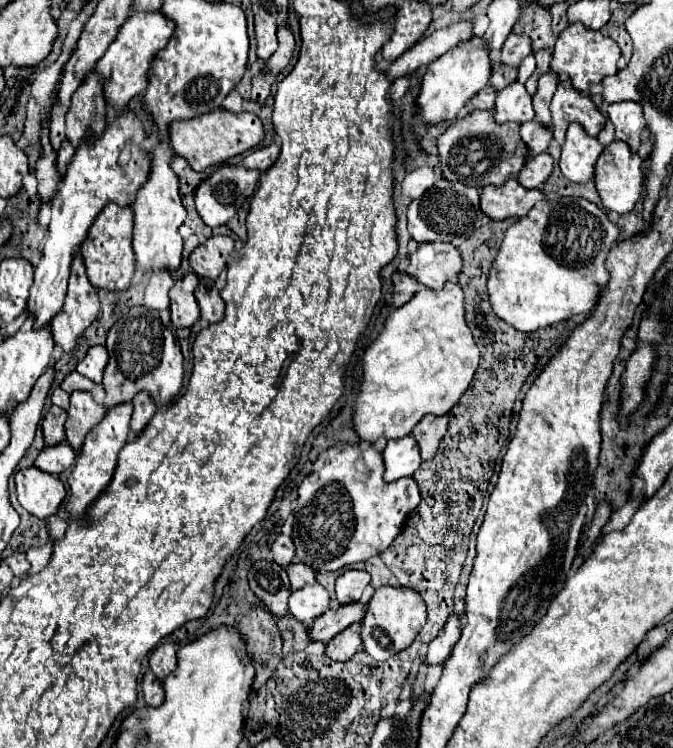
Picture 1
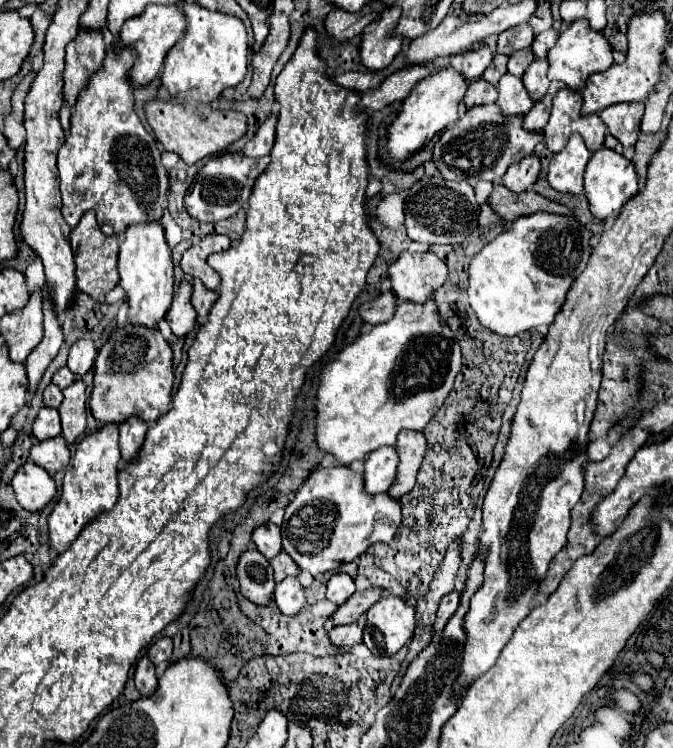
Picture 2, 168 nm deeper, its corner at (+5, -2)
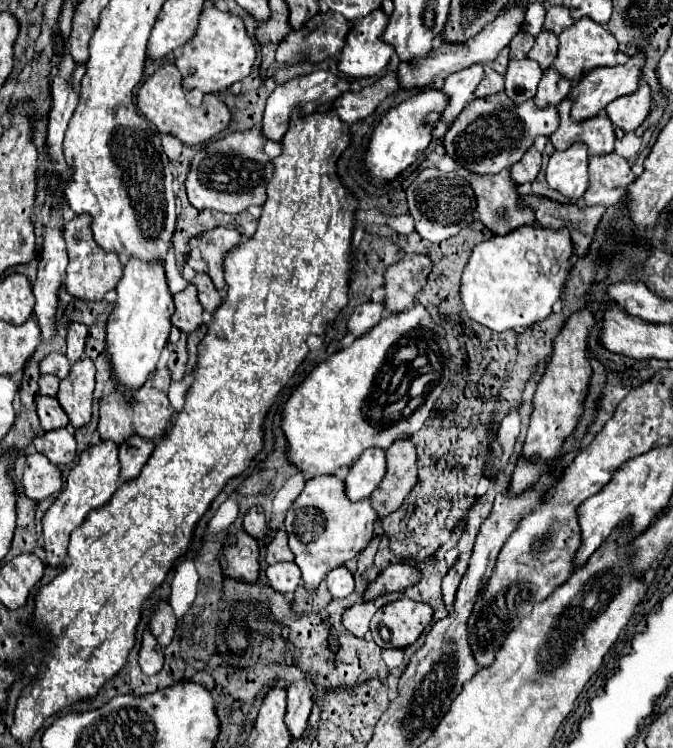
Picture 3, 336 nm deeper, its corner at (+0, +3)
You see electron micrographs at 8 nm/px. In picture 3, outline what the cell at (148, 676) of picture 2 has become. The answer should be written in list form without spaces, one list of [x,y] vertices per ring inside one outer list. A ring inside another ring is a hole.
[[[146,631],[144,639],[142,639],[142,649],[140,649],[140,669],[142,669],[144,675],[152,677],[162,669],[162,665],[164,665],[162,647],[152,637],[152,633]]]

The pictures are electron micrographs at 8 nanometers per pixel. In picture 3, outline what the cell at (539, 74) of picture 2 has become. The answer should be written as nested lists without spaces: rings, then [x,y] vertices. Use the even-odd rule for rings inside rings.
[[[542,29],[542,33],[536,35],[536,43],[530,49],[528,59],[534,59],[542,67],[542,71],[546,71],[546,69],[552,67],[556,51],[558,51],[558,39],[556,39],[556,35],[552,31]]]

